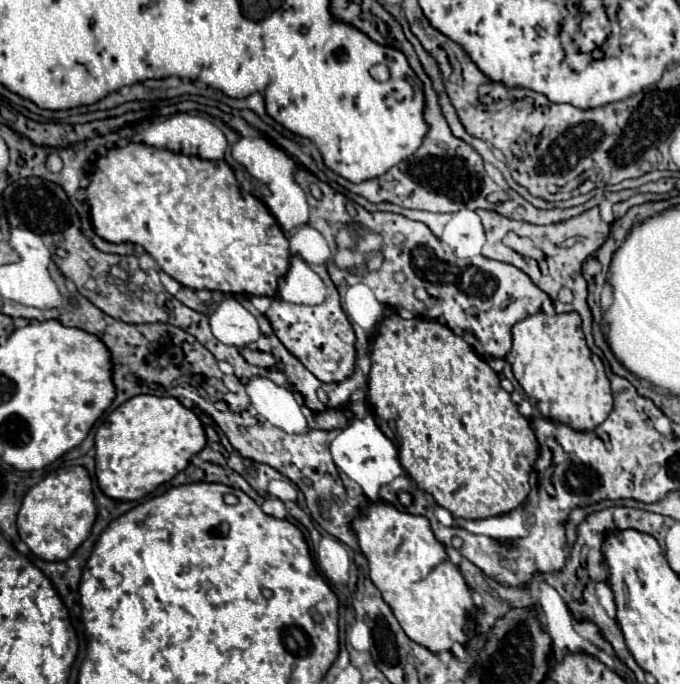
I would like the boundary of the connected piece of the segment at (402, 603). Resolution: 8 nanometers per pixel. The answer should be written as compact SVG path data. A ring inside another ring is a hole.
M380 501L370 503L360 511L360 517L354 521L354 531L360 549L370 563L372 583L380 589L404 633L436 655L452 651L456 641L466 645L468 619L476 609L472 593L460 569L450 563L446 549L436 539L428 519L400 513L392 505Z

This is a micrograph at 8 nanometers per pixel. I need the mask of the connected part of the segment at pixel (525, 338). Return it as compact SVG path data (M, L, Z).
M536 313L532 317L526 317L524 321L516 323L512 329L512 351L510 351L510 363L516 381L526 391L526 395L534 401L550 403L550 417L558 423L566 423L574 431L594 431L600 423L606 421L606 417L612 411L612 393L610 393L610 381L604 373L602 359L594 355L584 339L582 327L580 327L580 315L578 313L562 313L562 315L544 315Z

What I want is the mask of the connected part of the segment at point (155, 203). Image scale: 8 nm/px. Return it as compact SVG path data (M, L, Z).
M128 143L126 147L116 147L110 149L106 157L98 157L96 159L96 173L90 175L90 185L86 187L86 201L90 205L90 213L92 213L92 225L94 231L112 243L136 243L140 247L144 247L144 251L148 251L154 261L160 265L160 269L164 273L168 273L172 279L176 279L178 283L182 283L184 287L190 289L208 289L208 291L222 291L226 295L256 295L256 297L276 297L278 293L278 279L284 277L290 269L290 245L288 239L284 235L284 231L280 229L278 221L272 217L272 213L266 209L264 203L260 203L254 195L246 193L236 177L234 171L230 169L230 165L226 161L204 161L200 157L188 157L188 155L178 155L172 153L168 149L152 149L144 143Z

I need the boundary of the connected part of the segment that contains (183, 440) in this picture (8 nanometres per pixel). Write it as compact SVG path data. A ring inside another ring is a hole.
M136 395L114 409L96 431L98 485L110 499L138 501L180 473L204 445L206 433L200 419L174 397Z

